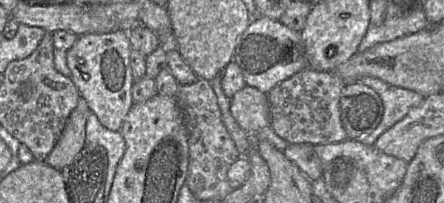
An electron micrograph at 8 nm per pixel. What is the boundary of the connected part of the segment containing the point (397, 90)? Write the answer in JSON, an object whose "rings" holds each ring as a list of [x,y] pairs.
{"rings":[[[364,76],[359,82],[374,89],[384,107],[379,125],[371,133],[355,140],[370,146],[374,146],[385,131],[404,118],[411,108],[419,106],[425,98],[416,91],[390,85],[375,77]]]}

